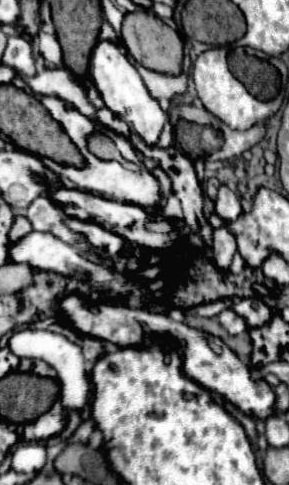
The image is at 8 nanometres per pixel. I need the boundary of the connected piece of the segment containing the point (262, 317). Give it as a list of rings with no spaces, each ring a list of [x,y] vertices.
[[[236,299],[232,309],[236,313],[240,313],[240,317],[244,317],[250,327],[268,325],[270,319],[272,319],[270,307],[264,301],[260,301],[260,299],[252,299],[252,301],[248,301],[248,299]]]

